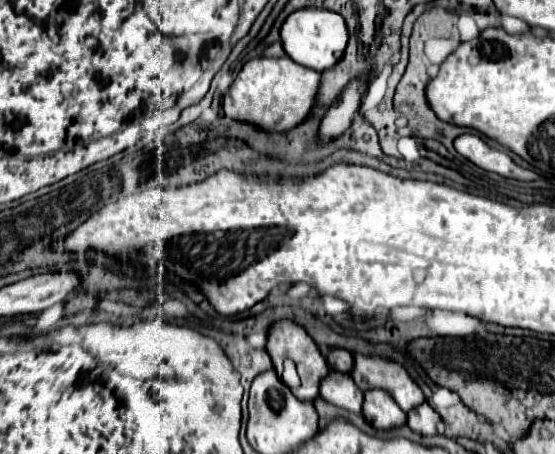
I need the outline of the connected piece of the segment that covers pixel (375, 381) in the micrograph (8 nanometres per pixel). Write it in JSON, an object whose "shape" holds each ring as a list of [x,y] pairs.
{"shape":[[[353,354],[353,362],[355,364],[351,378],[363,392],[371,388],[383,388],[393,394],[395,402],[401,406],[403,412],[409,412],[425,400],[421,388],[401,364],[379,356],[363,354]]]}

